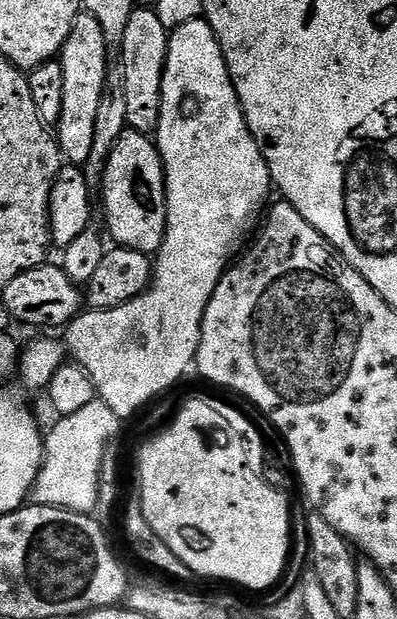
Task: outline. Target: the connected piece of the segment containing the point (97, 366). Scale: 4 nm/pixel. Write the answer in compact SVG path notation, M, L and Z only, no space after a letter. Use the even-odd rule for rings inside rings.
M203 17L182 24L168 35L168 59L162 76L162 108L154 141L164 161L168 223L162 248L154 256L152 281L138 297L118 308L85 309L63 331L67 357L87 371L94 380L99 401L105 402L122 420L128 420L151 398L166 393L188 369L193 369L210 296L214 296L214 288L218 288L224 271L245 249L269 205L268 193L274 190L270 168L246 124L214 28L210 28Z

